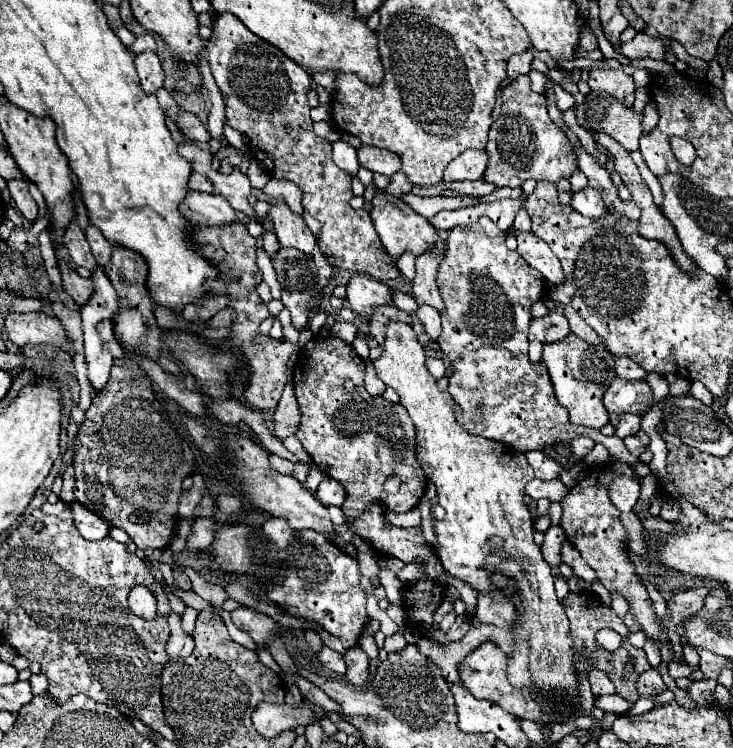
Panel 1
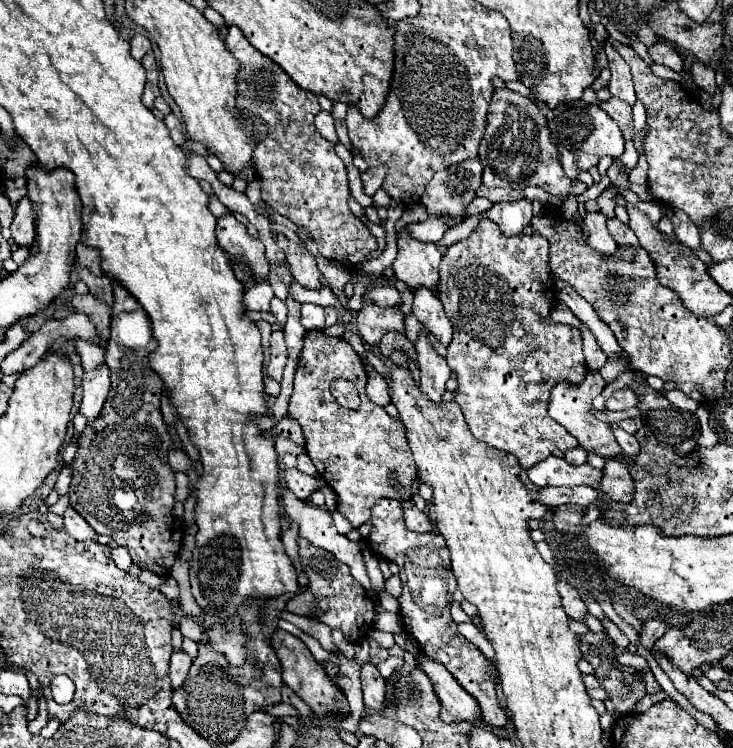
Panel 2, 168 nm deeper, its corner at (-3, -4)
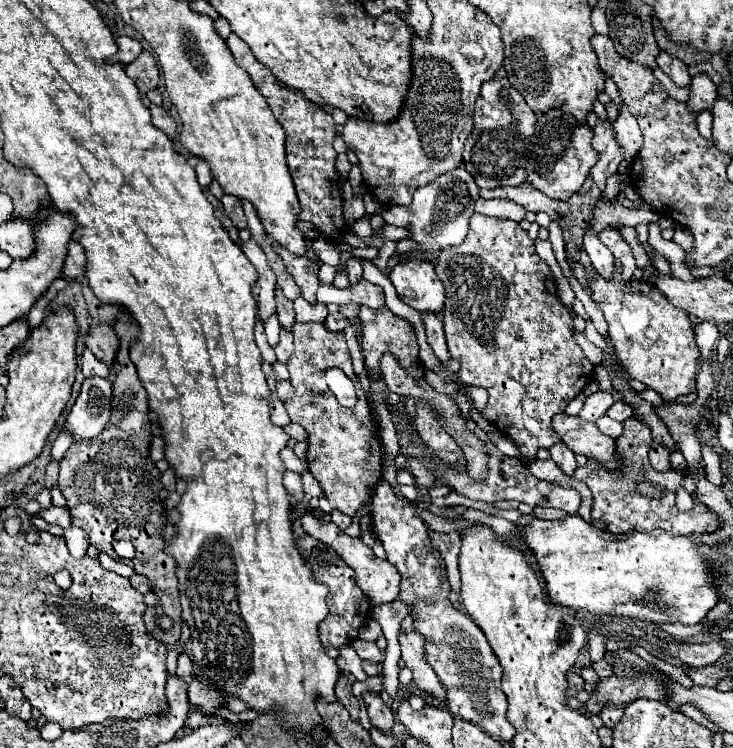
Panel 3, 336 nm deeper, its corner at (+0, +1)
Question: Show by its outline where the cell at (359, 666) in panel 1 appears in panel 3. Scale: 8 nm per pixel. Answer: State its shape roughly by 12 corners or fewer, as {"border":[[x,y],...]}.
{"border":[[373,690],[363,692],[373,726],[391,732],[391,708]]}

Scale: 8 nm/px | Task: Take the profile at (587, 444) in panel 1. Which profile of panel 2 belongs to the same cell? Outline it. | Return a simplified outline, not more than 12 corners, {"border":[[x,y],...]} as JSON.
{"border":[[580,447],[564,453],[570,465],[586,463],[588,451]]}

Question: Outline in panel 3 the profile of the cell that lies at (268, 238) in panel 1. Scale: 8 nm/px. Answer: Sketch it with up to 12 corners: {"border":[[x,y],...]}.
{"border":[[275,288],[277,314],[283,328],[295,324],[295,312],[283,290]]}

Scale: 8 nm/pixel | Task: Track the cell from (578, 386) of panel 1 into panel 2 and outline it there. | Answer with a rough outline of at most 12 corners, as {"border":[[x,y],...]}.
{"border":[[590,369],[582,385],[560,383],[548,413],[580,447],[608,459],[622,453],[610,425],[590,413],[604,389]]}

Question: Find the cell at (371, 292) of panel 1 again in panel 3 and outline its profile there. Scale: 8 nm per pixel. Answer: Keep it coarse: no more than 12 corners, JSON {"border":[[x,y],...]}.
{"border":[[361,306],[365,364],[379,376],[393,352],[413,378],[423,378],[419,344],[407,320],[387,306]]}

